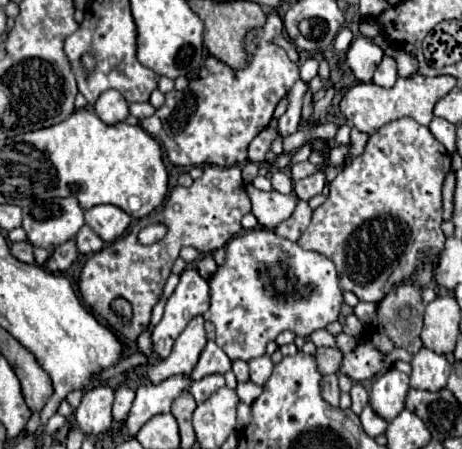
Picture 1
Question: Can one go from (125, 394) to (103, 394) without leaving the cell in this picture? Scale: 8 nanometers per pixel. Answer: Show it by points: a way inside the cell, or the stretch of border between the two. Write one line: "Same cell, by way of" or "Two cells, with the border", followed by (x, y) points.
Two cells, with the border (115, 386), (114, 402), (112, 405), (112, 415), (115, 424)

